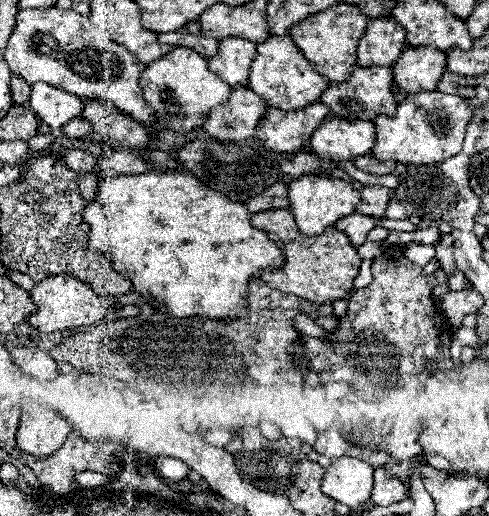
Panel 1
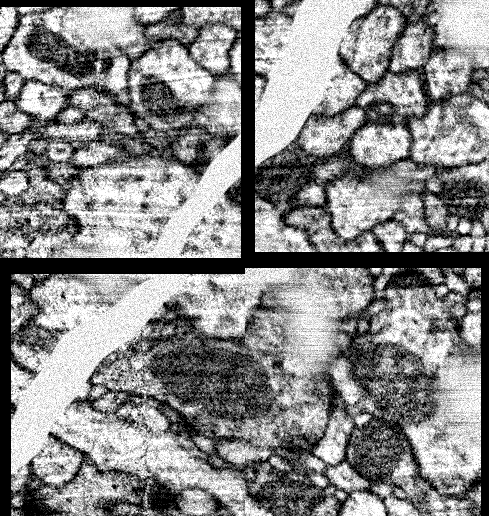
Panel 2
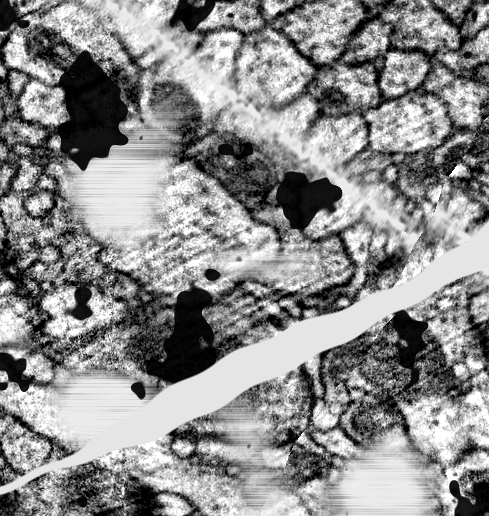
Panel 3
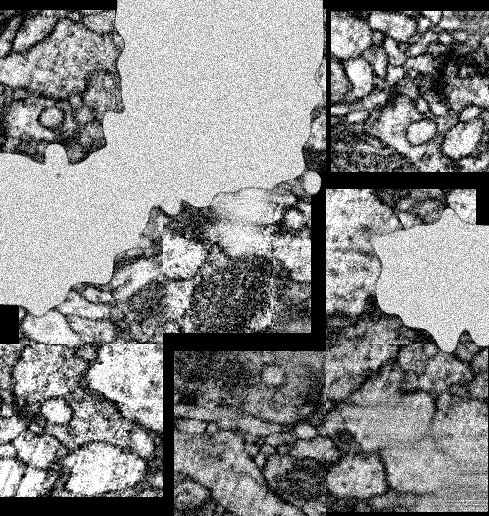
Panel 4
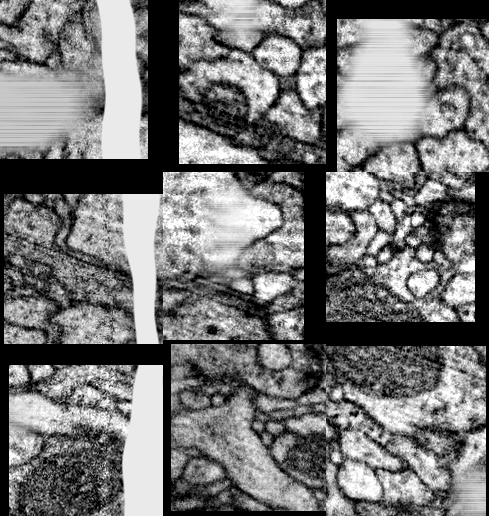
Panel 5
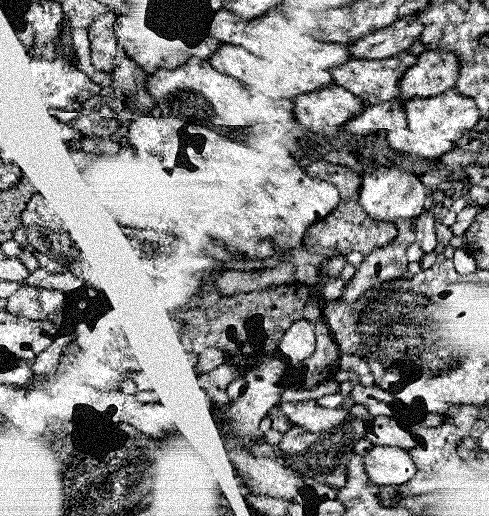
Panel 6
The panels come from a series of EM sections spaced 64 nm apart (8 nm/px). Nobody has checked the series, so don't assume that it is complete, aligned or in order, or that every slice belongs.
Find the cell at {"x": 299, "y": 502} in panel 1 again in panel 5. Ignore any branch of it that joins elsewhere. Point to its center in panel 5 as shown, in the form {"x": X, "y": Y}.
{"x": 308, "y": 460}

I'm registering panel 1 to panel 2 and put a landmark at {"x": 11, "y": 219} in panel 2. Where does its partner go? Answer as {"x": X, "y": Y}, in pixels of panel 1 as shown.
{"x": 31, "y": 232}

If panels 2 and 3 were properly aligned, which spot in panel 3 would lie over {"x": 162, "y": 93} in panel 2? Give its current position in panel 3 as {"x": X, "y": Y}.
{"x": 179, "y": 102}

